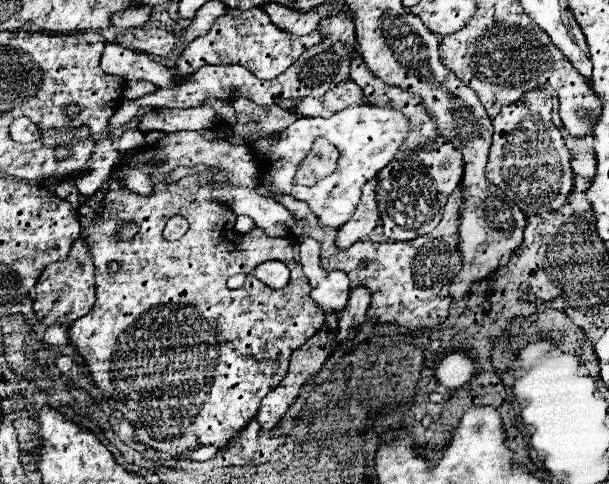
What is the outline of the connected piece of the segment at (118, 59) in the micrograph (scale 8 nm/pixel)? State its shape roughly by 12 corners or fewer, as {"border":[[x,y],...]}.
{"border":[[106,44],[102,70],[174,88],[186,78],[120,44]]}

